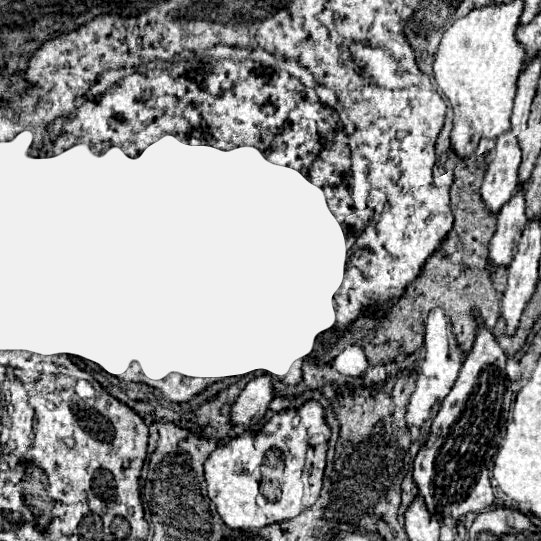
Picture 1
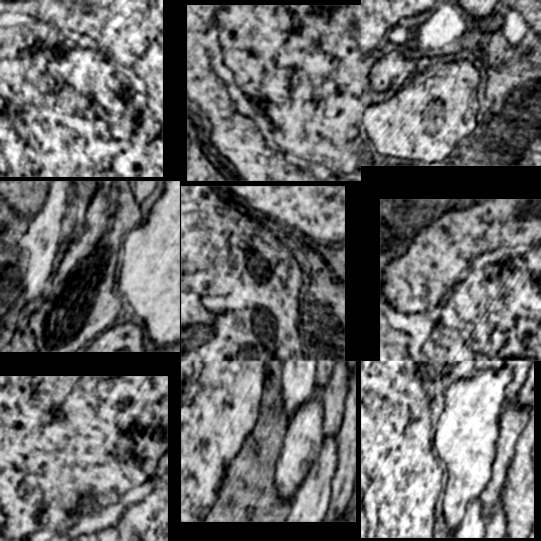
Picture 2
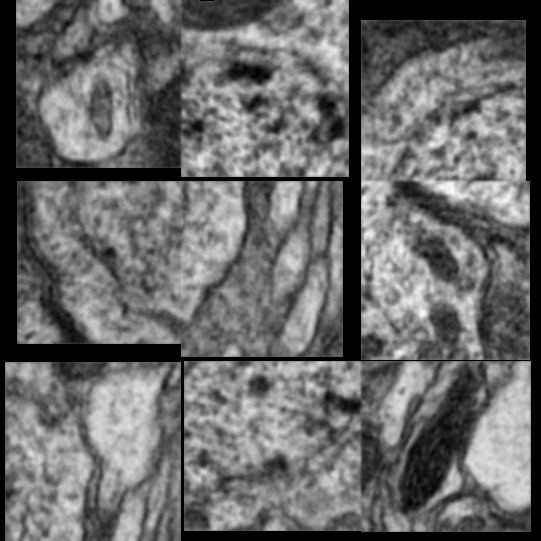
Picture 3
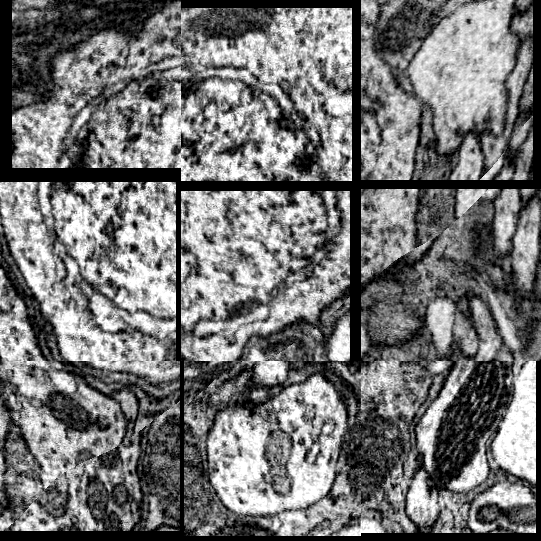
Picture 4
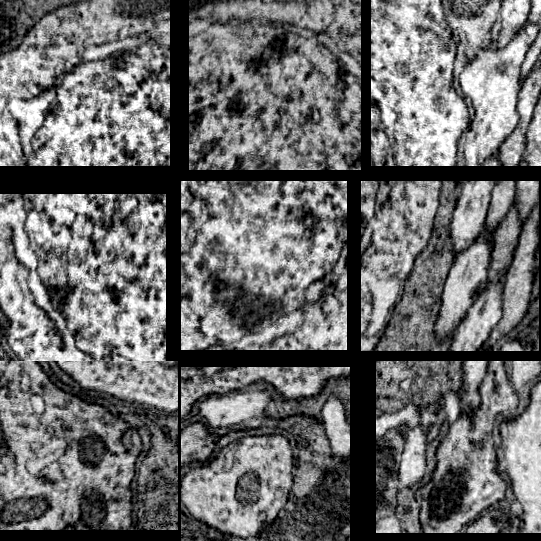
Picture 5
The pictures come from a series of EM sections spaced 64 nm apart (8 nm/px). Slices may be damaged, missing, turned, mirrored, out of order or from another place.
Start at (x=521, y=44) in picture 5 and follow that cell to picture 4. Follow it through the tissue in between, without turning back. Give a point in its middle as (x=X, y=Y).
(x=465, y=65)

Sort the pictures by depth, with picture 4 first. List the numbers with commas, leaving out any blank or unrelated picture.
4, 1, 3, 2, 5

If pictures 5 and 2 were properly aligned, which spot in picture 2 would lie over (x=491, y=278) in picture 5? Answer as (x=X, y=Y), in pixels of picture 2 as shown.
(x=317, y=468)

